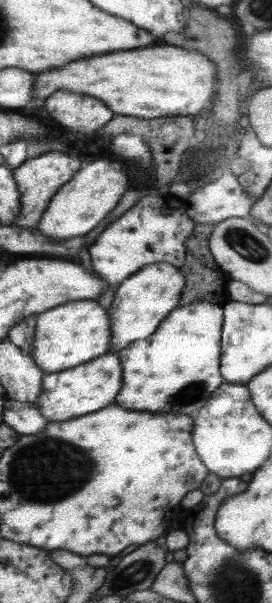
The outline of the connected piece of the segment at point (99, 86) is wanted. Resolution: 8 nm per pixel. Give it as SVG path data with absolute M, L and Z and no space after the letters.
M154 44L143 49L132 49L120 54L100 54L100 58L90 58L90 60L80 60L72 62L72 66L64 66L60 70L64 72L44 72L36 76L36 98L46 100L50 94L56 90L72 90L78 94L88 94L92 98L100 98L102 102L108 102L116 114L124 116L134 116L134 118L157 119L191 117L198 119L200 108L206 106L206 102L214 96L216 88L216 62L212 62L206 54L188 48L176 48L176 46L164 46L164 44Z

